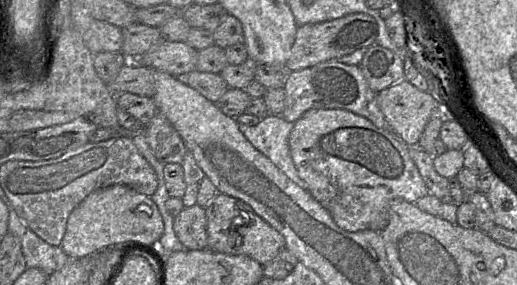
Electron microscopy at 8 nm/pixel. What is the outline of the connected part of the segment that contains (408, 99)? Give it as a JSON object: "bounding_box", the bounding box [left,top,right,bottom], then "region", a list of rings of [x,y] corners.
{"bounding_box":[377,79,439,146],"region":[[[405,79],[377,93],[377,104],[390,125],[390,130],[408,146],[418,146],[427,122],[439,113],[434,94],[417,89]]]}

